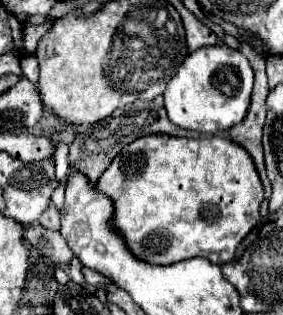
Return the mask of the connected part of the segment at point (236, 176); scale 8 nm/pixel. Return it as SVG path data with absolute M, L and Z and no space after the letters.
M196 132L195 138L192 137L178 137L178 136L145 136L141 140L135 140L133 144L129 144L127 148L123 148L117 158L111 162L111 166L101 174L99 182L97 182L97 190L105 192L107 196L113 198L115 202L115 226L121 232L121 236L125 238L125 242L129 244L131 252L145 262L151 264L173 264L185 258L195 258L195 256L203 256L209 258L213 264L227 264L235 258L235 250L237 246L243 242L243 238L261 224L261 214L259 214L259 204L263 202L263 184L259 180L257 168L249 156L249 152L231 140L215 137L207 134L198 134Z

